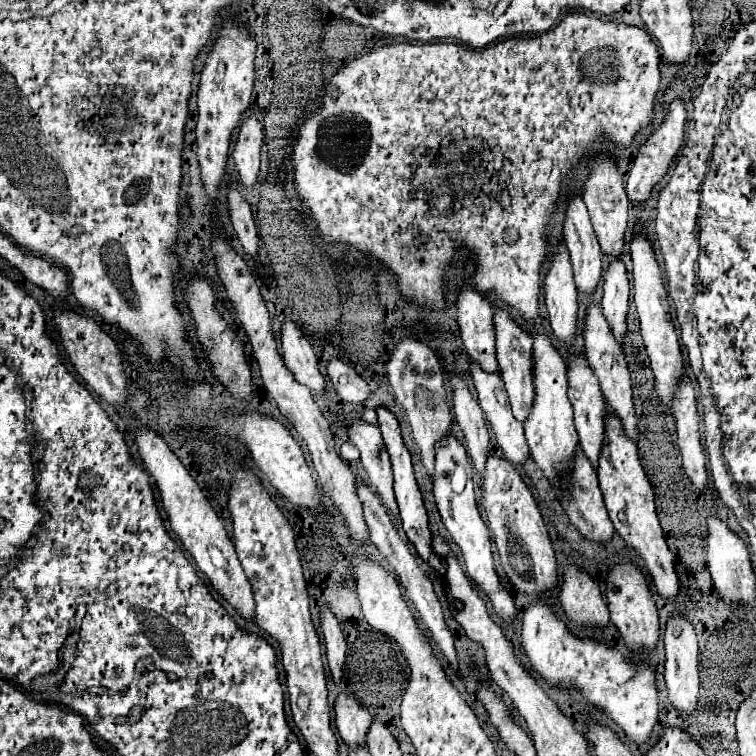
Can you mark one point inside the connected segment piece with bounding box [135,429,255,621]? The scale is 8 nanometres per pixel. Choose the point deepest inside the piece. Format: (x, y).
(200, 530)

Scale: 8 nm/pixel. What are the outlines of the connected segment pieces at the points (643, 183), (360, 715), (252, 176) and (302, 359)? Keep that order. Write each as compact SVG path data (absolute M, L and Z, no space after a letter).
M673 99L673 103L669 105L669 111L663 119L663 123L659 125L659 129L649 135L649 139L639 147L639 153L633 161L633 167L629 171L629 177L627 177L627 195L631 199L633 205L641 205L643 201L647 201L647 197L651 195L651 189L655 187L655 183L661 181L661 177L667 173L675 153L679 151L681 143L683 143L683 125L685 125L685 117L687 117L687 111L685 111L685 101L683 99Z
M341 691L335 699L335 727L347 745L365 745L365 733L373 719L367 709L353 699L351 693Z
M247 117L241 127L233 149L233 159L239 171L239 181L247 189L251 189L259 179L261 165L261 145L263 145L263 129L255 117Z
M285 319L281 327L281 349L285 365L295 373L297 381L307 385L313 393L325 393L325 377L319 373L319 361L315 351L303 331L291 321Z

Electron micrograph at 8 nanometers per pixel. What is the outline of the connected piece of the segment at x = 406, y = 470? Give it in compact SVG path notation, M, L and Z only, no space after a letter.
M377 407L377 421L379 421L379 429L383 435L383 445L391 457L391 465L393 465L393 489L395 489L395 499L399 505L399 515L401 515L401 523L403 523L403 531L407 533L407 539L415 545L419 557L423 561L427 561L439 575L441 575L441 561L437 561L437 557L433 557L433 553L429 553L429 523L427 523L427 511L423 507L423 499L421 499L421 491L415 483L413 477L413 467L411 467L411 455L401 439L401 431L399 431L399 423L395 419L395 415L387 409L387 407Z

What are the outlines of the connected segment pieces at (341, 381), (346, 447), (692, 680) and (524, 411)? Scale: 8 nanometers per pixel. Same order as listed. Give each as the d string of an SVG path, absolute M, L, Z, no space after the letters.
M329 359L327 379L333 383L337 395L345 403L363 403L369 397L369 385L355 373L353 367L339 359Z
M349 441L343 443L339 449L340 456L347 462L359 459L360 453L358 449Z
M671 613L667 617L665 625L665 683L669 689L669 699L675 709L681 711L681 717L687 717L689 713L695 711L697 705L697 695L699 695L699 661L697 661L697 635L693 623L677 613Z
M495 309L493 325L495 325L495 353L497 353L497 363L499 363L499 369L501 369L501 377L503 377L505 389L509 393L513 415L523 423L525 417L529 415L529 405L533 403L533 383L531 383L531 379L533 379L533 375L531 375L531 365L533 365L531 345L533 345L533 339L531 339L529 333L525 333L515 323L515 319L505 309Z

